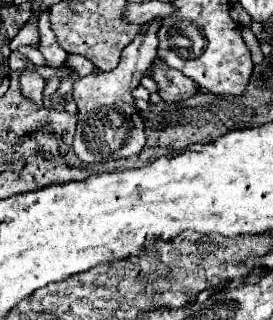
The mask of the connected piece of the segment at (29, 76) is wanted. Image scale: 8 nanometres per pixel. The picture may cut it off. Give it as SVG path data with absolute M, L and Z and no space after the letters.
M24 59L24 61L26 61L26 67L20 73L22 95L42 107L44 105L44 79L38 75L38 71L30 59Z

